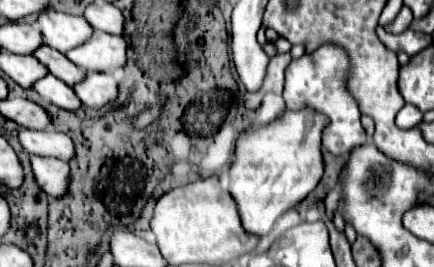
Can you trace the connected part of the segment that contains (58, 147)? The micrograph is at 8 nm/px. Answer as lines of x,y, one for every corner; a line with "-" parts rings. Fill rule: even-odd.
21,130
19,142
33,156
51,156
51,158
69,162
69,158
73,158
73,154
75,154
73,140
67,134
61,134
57,130
53,130
53,132
51,130
49,132
47,130
45,132

